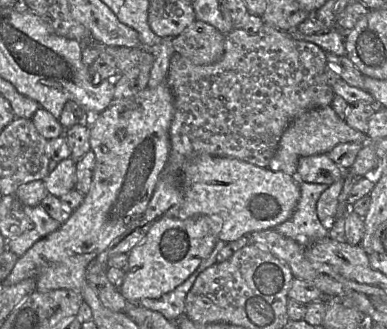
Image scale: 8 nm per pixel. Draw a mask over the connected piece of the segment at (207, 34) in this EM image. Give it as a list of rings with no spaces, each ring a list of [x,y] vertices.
[[[195,20],[181,34],[172,38],[175,52],[196,65],[218,62],[224,54],[224,43],[224,34],[200,20]]]

